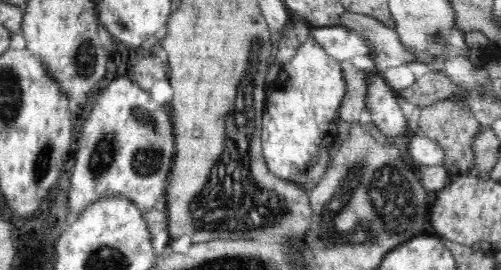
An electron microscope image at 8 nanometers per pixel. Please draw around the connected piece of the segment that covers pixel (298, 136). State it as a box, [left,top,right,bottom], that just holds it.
[261,35,346,196]

